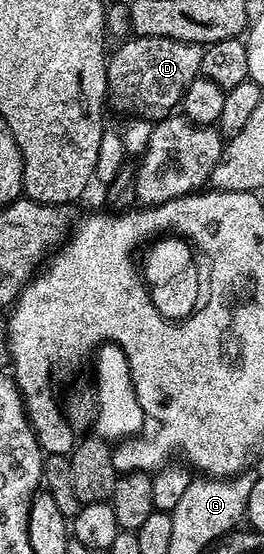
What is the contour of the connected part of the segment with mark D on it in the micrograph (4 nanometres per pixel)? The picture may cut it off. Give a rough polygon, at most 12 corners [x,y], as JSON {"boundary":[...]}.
{"boundary":[[131,36],[107,60],[109,98],[140,119],[182,103],[196,42]]}

